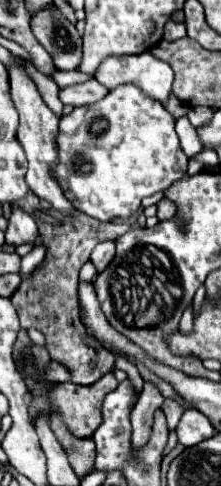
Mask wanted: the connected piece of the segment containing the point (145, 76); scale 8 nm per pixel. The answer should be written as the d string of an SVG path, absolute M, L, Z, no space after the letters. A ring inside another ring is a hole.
M143 52L135 56L107 58L97 68L95 80L99 80L109 90L121 84L135 84L149 98L157 98L157 102L165 106L171 96L173 70L167 62L157 60L151 52Z

